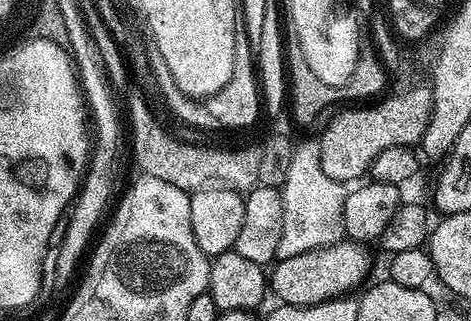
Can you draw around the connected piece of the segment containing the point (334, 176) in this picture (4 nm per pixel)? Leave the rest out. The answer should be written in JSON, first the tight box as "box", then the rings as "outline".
{"box":[321,86,433,184],"outline":[[[432,86],[413,87],[402,95],[388,95],[368,105],[350,106],[353,107],[350,111],[337,111],[321,132],[323,173],[327,173],[331,181],[352,184],[368,172],[371,161],[375,161],[383,149],[391,149],[391,145],[416,148],[420,144],[433,108]]]}

